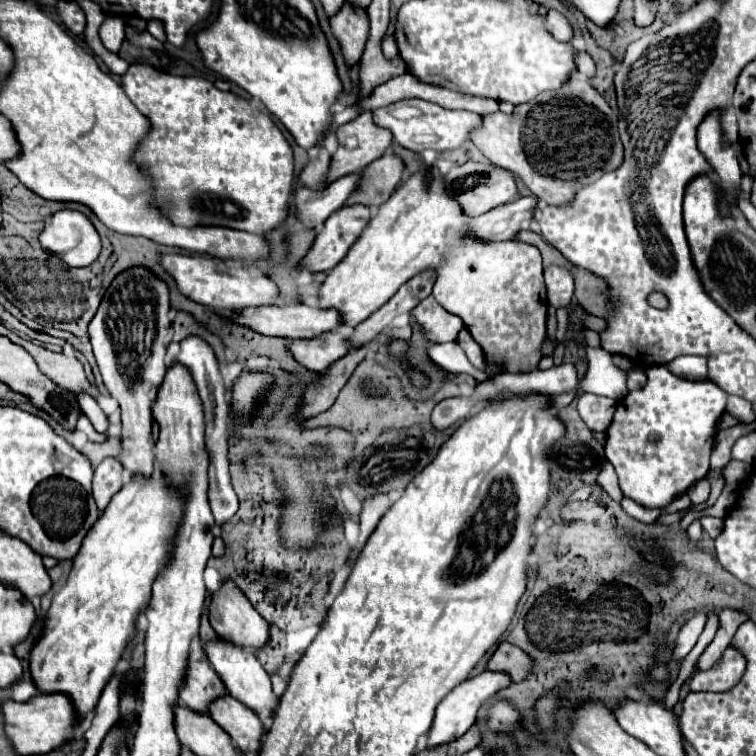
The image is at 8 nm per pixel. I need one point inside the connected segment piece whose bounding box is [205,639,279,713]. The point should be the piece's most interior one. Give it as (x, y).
(246, 680)

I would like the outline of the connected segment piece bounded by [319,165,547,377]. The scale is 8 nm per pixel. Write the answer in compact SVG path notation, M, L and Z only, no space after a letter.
M435 165L423 167L405 179L385 201L379 205L369 225L349 249L345 259L335 265L319 291L319 307L329 309L335 307L343 321L351 327L365 321L397 293L409 277L415 273L423 273L425 269L433 269L437 265L437 281L433 285L433 297L441 307L449 313L455 313L463 319L465 327L473 335L473 339L481 345L485 357L485 375L493 377L499 373L525 373L537 367L543 357L543 343L547 337L545 319L547 319L547 297L545 297L545 281L543 281L543 261L537 247L523 243L519 239L509 241L461 241L461 229L469 225L469 215L461 213L457 201L445 193L445 179Z

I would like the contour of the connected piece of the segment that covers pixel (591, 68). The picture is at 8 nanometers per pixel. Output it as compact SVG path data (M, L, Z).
M581 53L579 57L577 57L577 69L579 69L579 73L583 73L587 79L593 79L595 77L595 63L593 63L593 59L589 57L589 55L585 55L585 53Z

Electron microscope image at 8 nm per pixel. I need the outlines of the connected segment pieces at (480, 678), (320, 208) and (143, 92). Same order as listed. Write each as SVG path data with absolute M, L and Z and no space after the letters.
M483 671L477 677L471 677L467 681L463 681L461 685L457 685L439 705L437 705L437 713L435 713L435 721L431 725L431 731L427 735L427 747L435 747L435 745L443 745L447 741L455 741L457 737L461 737L477 719L477 711L483 703L487 703L495 693L499 693L501 689L511 685L511 675L505 671Z
M349 173L333 181L325 191L311 191L298 181L295 187L297 215L307 227L315 227L347 203L347 199L361 187L361 177L361 173Z
M131 65L129 67L129 71L123 75L123 89L125 89L125 93L127 93L127 97L135 103L135 107L143 113L143 115L147 115L149 119L151 119L151 123L153 123L153 129L151 129L151 133L149 133L149 137L145 137L145 141L141 143L141 149L137 149L137 155L135 155L135 159L137 161L141 161L141 165L145 165L145 167L149 167L149 173L153 175L153 179L155 179L155 199L157 199L157 203L161 205L161 207L165 207L167 211L169 211L169 217L173 217L173 223L177 223L177 225L183 225L183 227L191 227L191 225L225 225L225 227L233 227L233 229L241 229L241 231L249 231L249 233L257 233L257 235L267 235L267 233L271 233L275 227L279 227L285 219L287 219L287 215L289 215L289 197L291 197L291 193L293 193L293 181L295 181L295 159L293 159L293 147L289 145L289 141L285 139L285 135L281 133L281 129L271 121L270 115L264 104L256 99L252 98L250 100L245 101L245 99L237 99L233 93L225 93L225 91L219 91L211 81L207 81L207 79L203 79L203 77L183 77L183 75L171 75L171 73L165 73L165 71L159 71L159 69L155 69L155 67L151 67L151 65Z

